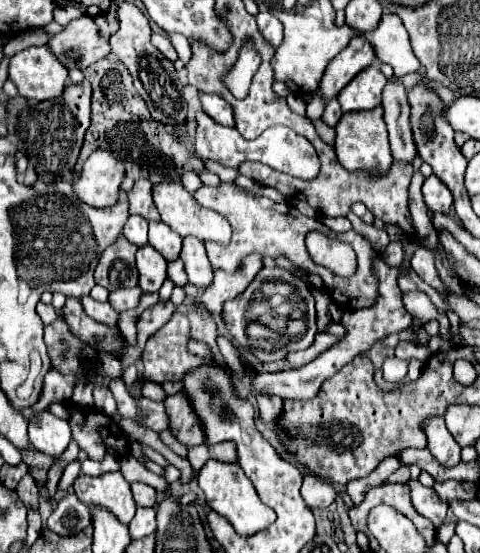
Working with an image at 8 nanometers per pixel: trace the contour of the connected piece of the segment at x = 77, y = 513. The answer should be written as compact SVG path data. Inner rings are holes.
M67 493L59 501L59 525L49 525L57 535L75 535L91 523L89 507L85 507L73 493Z

